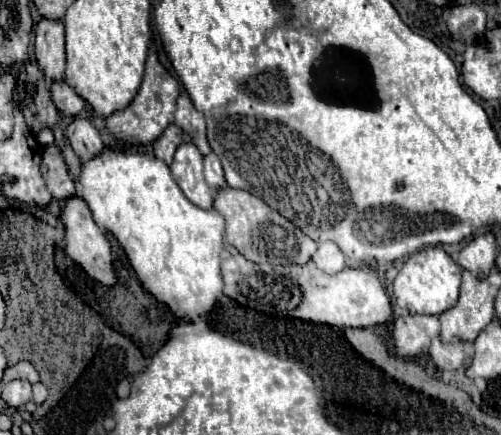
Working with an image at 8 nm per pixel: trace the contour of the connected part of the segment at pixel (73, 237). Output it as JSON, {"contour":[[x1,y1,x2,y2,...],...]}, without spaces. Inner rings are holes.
{"contour":[[73,195,69,199,63,201,61,205,61,223,65,225,65,241,67,241,67,255,79,263,89,277,97,279,99,283,103,285,113,285,113,279,115,279,115,271,113,271,113,257,111,257,111,245,109,241,105,239,105,233,95,225,93,217,91,217,91,211,87,207,87,203]]}

